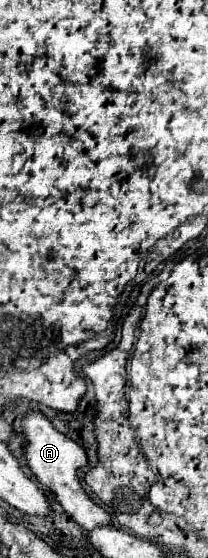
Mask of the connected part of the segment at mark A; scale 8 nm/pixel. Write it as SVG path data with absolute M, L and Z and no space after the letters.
M29 412L23 418L23 438L27 440L27 448L25 448L25 458L27 464L31 468L31 472L37 476L37 480L51 488L51 492L55 494L57 502L63 506L63 510L83 528L83 530L93 530L97 526L109 526L109 514L97 506L95 502L91 502L91 498L87 496L87 492L81 488L81 480L79 480L79 470L85 468L89 464L87 460L87 452L73 440L69 440L67 436L63 436L61 432L57 432L51 422L41 414L41 412Z

